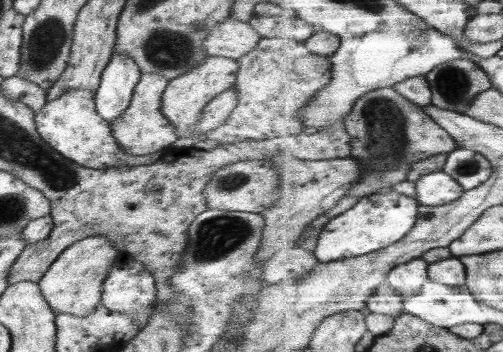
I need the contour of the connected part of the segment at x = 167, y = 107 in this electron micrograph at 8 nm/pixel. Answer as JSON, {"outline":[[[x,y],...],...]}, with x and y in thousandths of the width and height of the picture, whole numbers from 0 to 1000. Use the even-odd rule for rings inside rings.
{"outline":[[[414,156],[396,188],[368,210],[358,210],[332,236],[320,276],[318,310],[330,327],[330,338],[348,361],[348,384],[356,395],[380,389],[384,361],[394,352],[408,298],[427,278],[427,270],[465,244],[473,193],[473,173],[461,165]]]}

